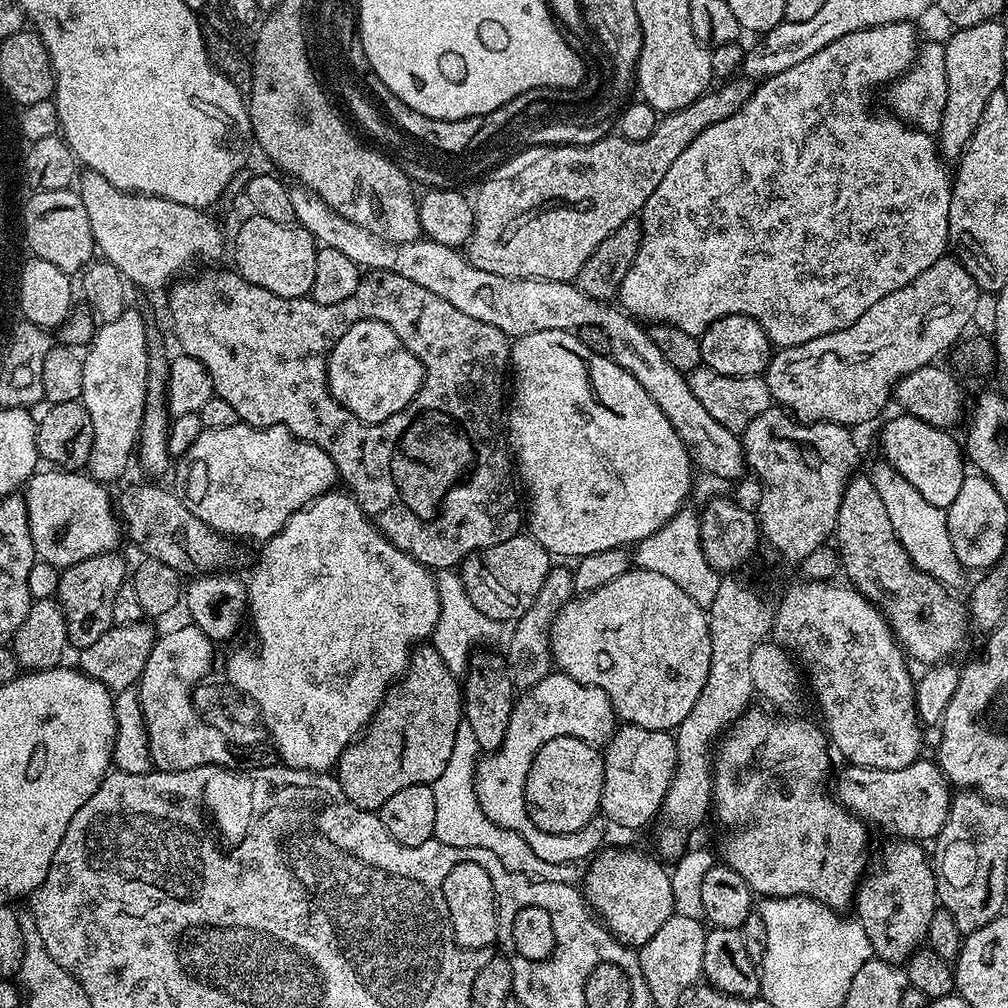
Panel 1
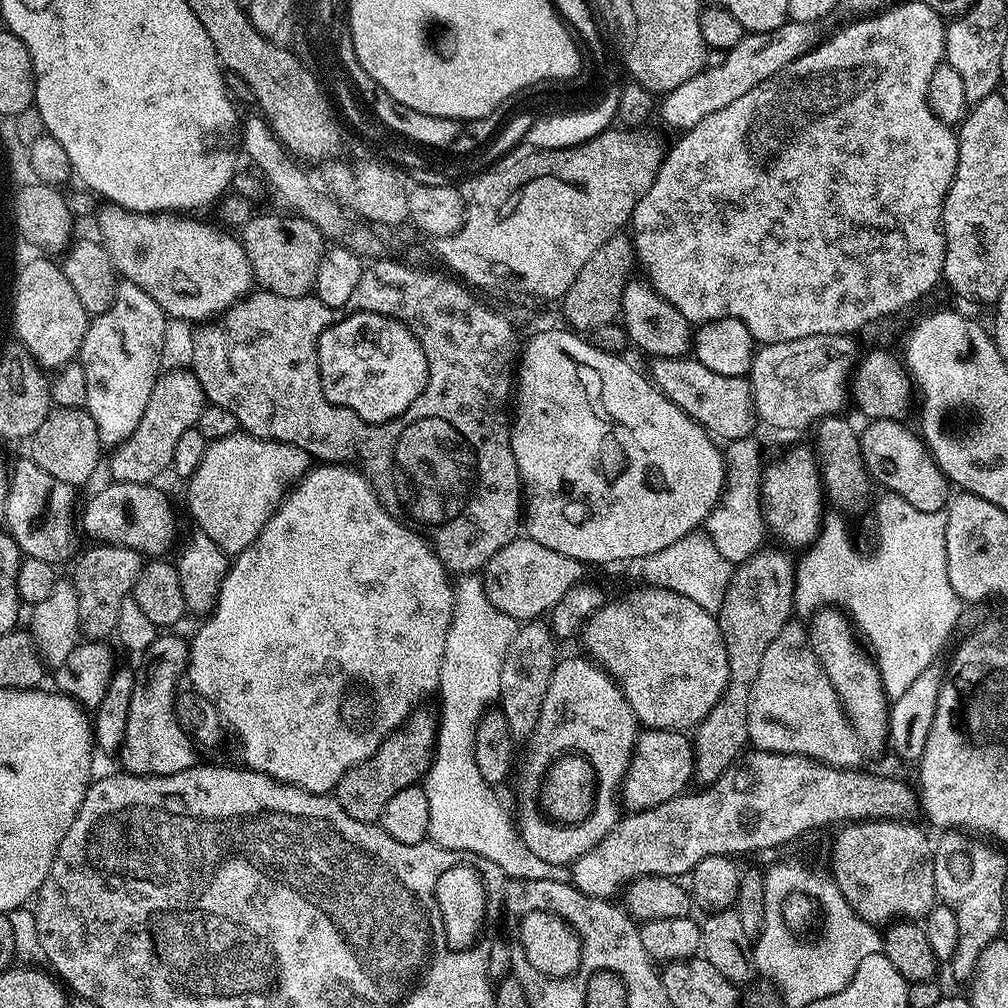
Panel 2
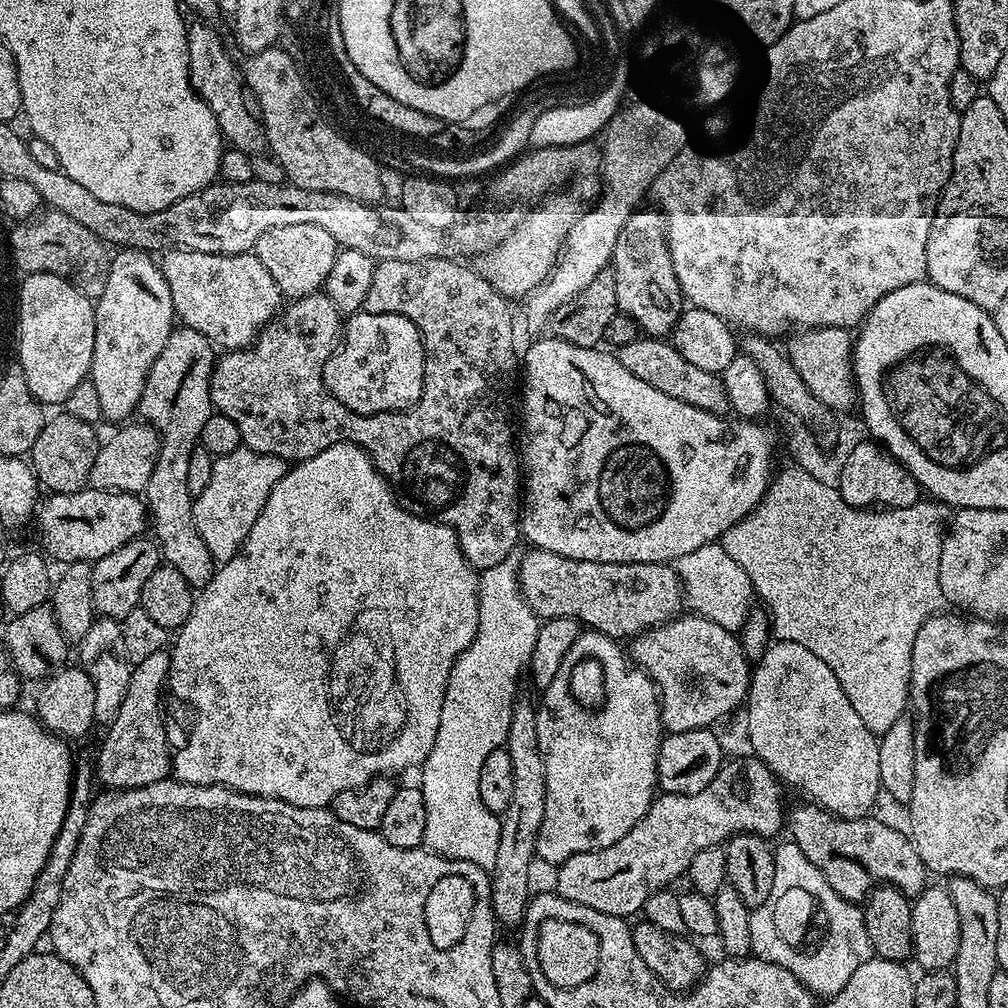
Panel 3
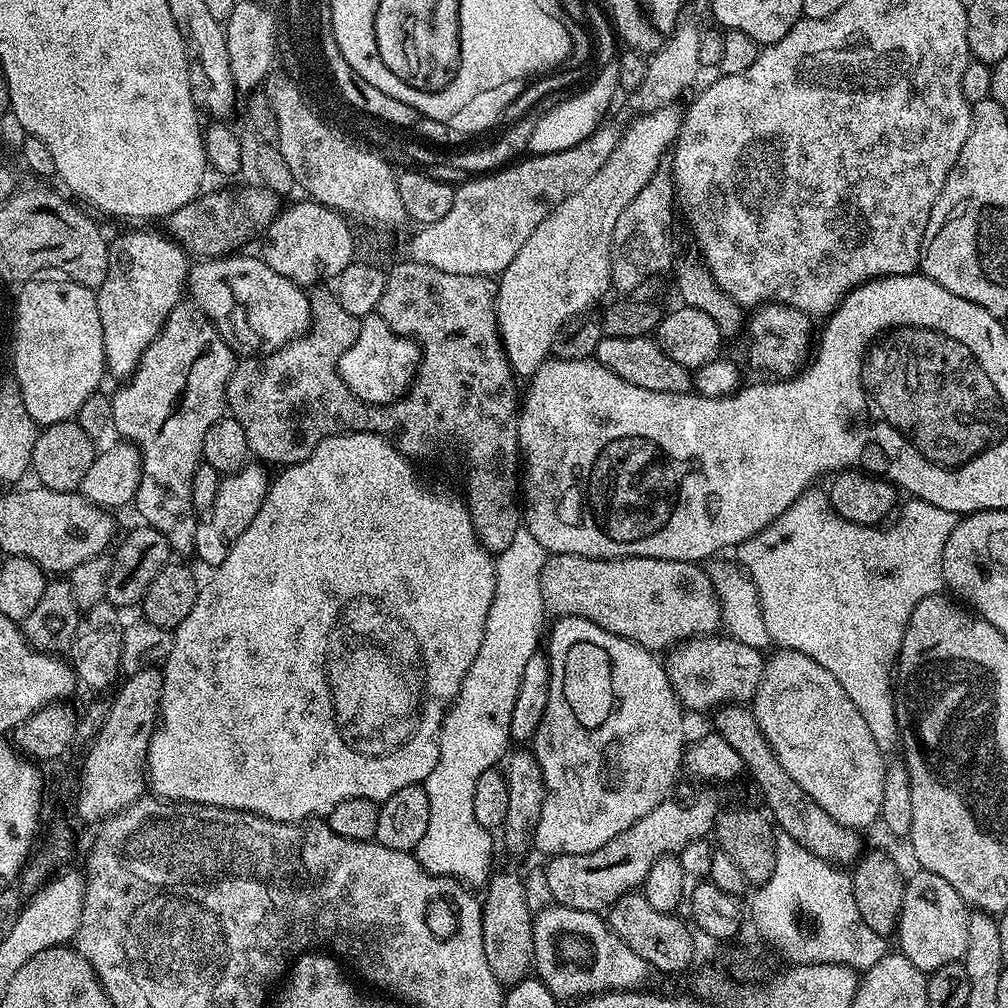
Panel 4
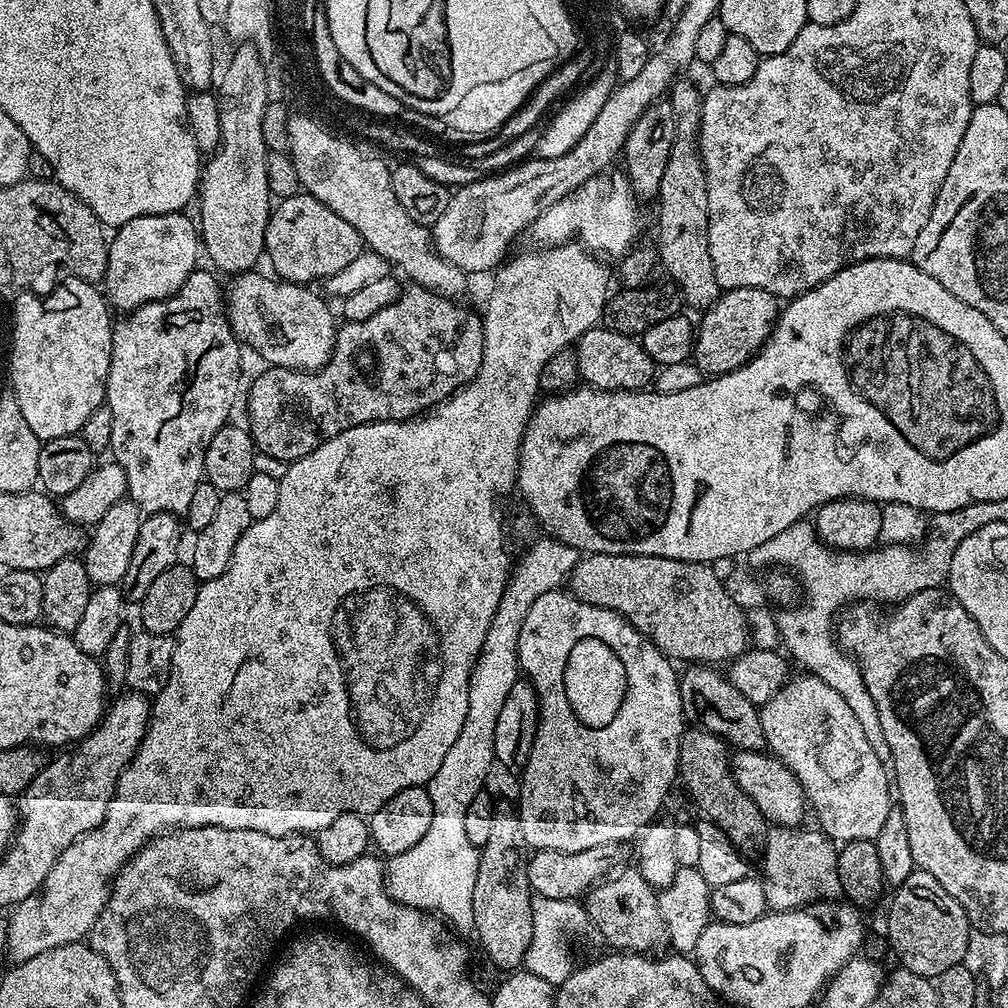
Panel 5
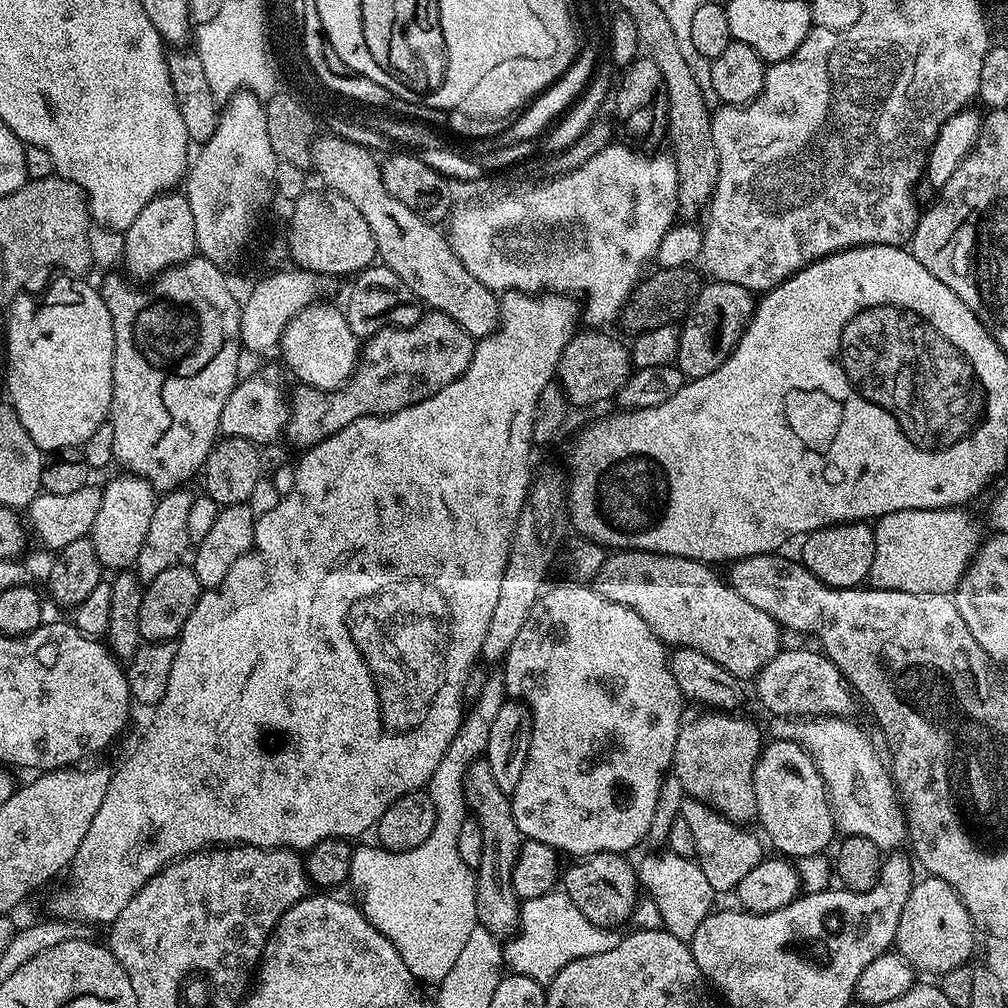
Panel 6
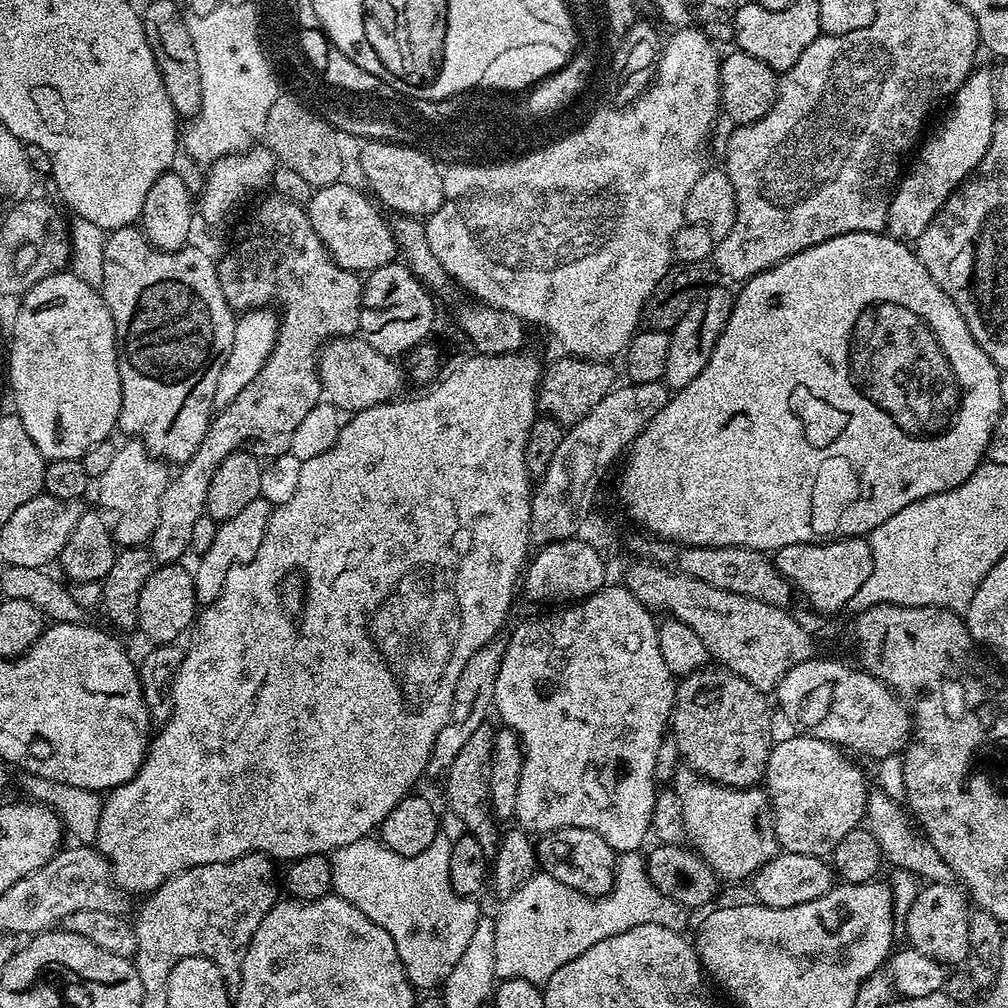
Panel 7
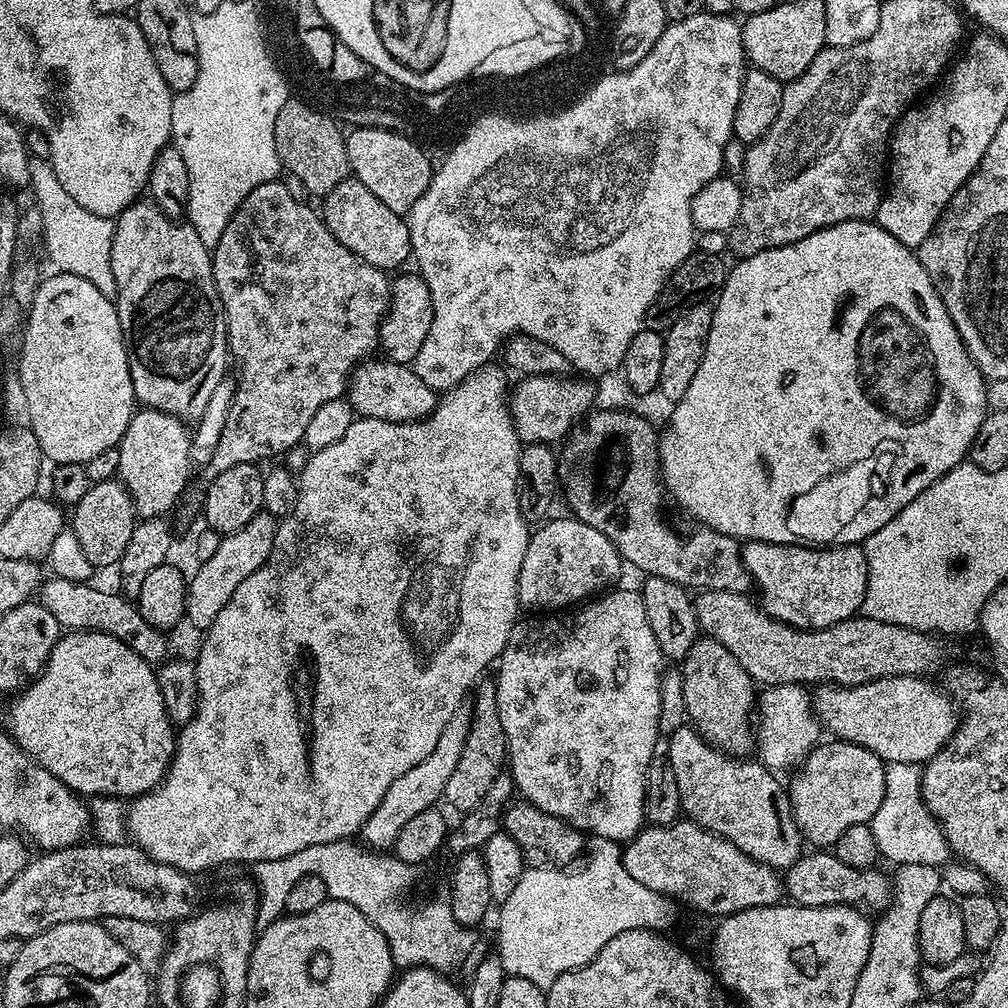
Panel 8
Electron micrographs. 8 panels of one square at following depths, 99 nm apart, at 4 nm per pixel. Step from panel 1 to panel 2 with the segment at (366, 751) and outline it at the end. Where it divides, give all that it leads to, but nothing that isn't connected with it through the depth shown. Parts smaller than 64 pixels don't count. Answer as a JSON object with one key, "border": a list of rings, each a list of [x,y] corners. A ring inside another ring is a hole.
{"border":[[[424,711],[413,712],[396,731],[380,743],[374,755],[342,774],[342,778],[336,783],[334,795],[342,810],[350,814],[350,818],[358,818],[358,822],[363,824],[377,823],[382,810],[386,810],[386,802],[390,802],[390,798],[394,798],[398,790],[406,790],[411,784],[423,781],[432,764],[438,723],[435,711]]]}

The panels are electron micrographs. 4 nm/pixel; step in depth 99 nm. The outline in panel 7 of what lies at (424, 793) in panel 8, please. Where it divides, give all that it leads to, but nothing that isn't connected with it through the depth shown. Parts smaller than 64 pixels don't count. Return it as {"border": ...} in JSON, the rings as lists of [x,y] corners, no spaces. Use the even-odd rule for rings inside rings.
{"border":[[[497,638],[482,650],[475,651],[473,657],[463,666],[454,688],[454,698],[450,706],[450,714],[446,718],[446,726],[438,730],[432,747],[432,756],[428,759],[427,775],[429,777],[443,777],[454,762],[454,758],[458,758],[462,745],[474,735],[474,730],[478,730],[478,726],[489,723],[494,712],[494,684],[497,682],[498,670],[501,669],[505,650],[505,643]]]}

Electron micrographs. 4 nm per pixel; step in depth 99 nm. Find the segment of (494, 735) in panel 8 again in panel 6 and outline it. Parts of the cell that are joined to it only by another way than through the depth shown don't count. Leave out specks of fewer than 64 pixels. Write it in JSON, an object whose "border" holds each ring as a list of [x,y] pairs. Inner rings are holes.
{"border":[[[478,758],[468,765],[464,779],[464,801],[468,803],[469,813],[478,822],[478,826],[482,830],[482,862],[478,862],[478,866],[474,870],[476,873],[476,919],[480,926],[492,932],[497,938],[508,938],[520,926],[522,901],[514,890],[512,875],[514,874],[514,862],[520,853],[522,837],[518,830],[518,822],[514,822],[510,796],[503,793],[501,787],[494,782],[490,762],[485,758]]]}

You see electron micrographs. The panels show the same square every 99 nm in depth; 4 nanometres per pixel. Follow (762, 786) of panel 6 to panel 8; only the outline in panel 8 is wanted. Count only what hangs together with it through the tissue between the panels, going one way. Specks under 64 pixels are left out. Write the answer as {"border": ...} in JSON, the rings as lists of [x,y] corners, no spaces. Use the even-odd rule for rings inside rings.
{"border":[[[821,742],[804,757],[786,795],[800,835],[812,846],[834,846],[850,826],[873,820],[883,802],[885,761],[857,744]]]}

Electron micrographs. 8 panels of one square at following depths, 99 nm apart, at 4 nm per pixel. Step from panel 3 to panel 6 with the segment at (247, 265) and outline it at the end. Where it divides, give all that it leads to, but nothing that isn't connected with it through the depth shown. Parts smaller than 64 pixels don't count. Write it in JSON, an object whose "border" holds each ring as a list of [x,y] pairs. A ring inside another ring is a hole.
{"border":[[[330,302],[311,304],[292,318],[292,321],[285,326],[284,333],[281,334],[278,352],[284,355],[285,362],[288,363],[293,374],[300,379],[301,385],[333,392],[334,389],[352,379],[352,374],[356,371],[356,365],[359,364],[362,355],[362,340],[354,334],[354,330],[350,330],[347,315],[341,309],[339,312],[334,305],[326,303]]]}

